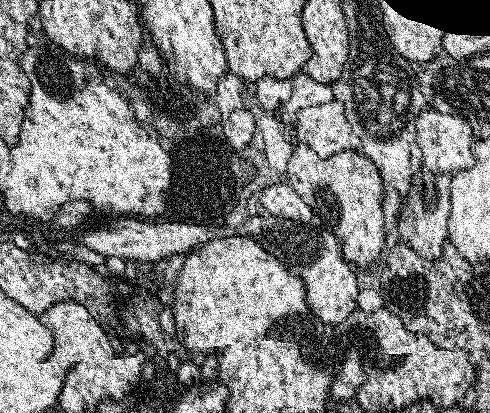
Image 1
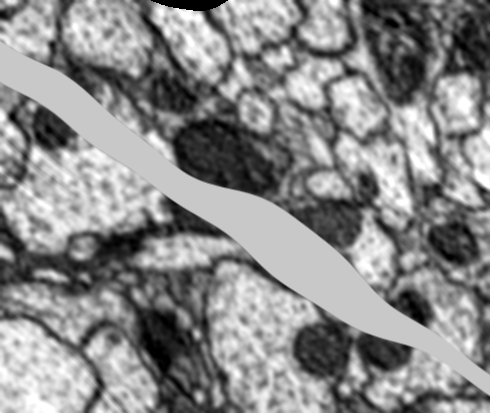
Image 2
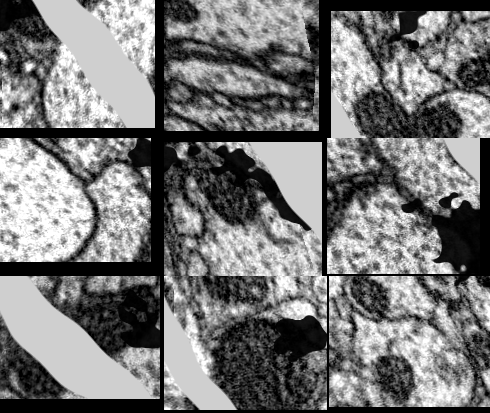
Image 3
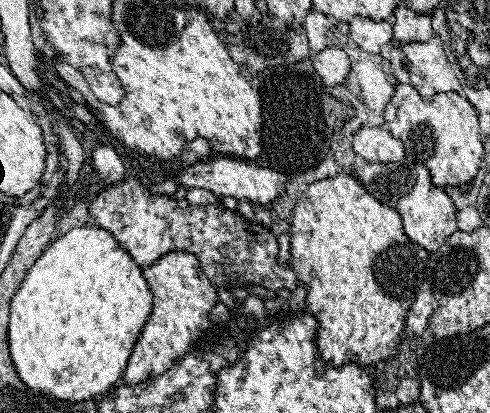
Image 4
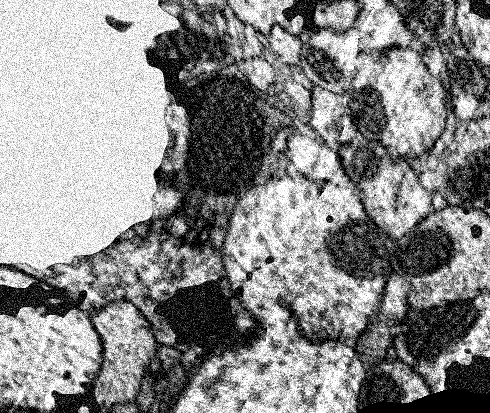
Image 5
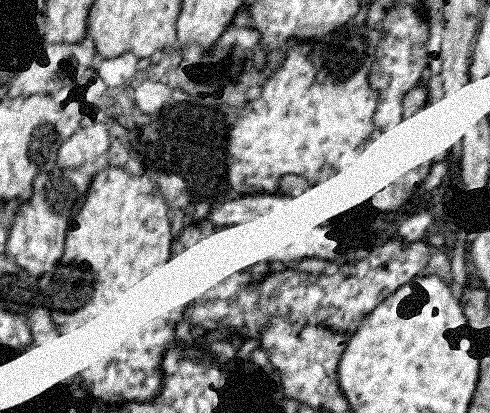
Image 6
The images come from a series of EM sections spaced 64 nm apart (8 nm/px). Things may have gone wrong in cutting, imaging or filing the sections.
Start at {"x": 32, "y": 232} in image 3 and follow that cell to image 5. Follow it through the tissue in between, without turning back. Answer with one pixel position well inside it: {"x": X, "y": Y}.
{"x": 32, "y": 344}

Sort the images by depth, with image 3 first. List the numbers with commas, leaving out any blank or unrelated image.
3, 5, 6, 4, 1, 2

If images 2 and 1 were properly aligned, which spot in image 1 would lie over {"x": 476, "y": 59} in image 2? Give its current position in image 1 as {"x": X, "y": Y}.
{"x": 455, "y": 108}

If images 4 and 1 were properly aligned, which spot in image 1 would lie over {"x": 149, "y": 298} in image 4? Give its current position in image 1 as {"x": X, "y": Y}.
{"x": 52, "y": 344}

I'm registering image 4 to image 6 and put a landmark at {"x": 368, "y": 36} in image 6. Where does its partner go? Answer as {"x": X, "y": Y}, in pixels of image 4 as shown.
{"x": 119, "y": 0}

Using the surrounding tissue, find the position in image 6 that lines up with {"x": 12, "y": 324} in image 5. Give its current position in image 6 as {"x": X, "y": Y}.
{"x": 419, "y": 345}

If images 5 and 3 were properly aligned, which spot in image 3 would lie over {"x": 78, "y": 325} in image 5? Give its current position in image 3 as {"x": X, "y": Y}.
{"x": 68, "y": 191}

